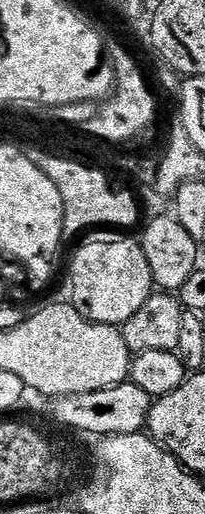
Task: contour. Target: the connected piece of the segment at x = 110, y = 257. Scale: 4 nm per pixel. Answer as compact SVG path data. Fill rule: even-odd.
M104 229L93 234L93 239L85 238L80 248L72 255L72 296L70 302L77 311L81 311L91 323L122 325L146 305L146 301L154 294L154 284L150 265L146 265L146 253L142 253L139 242L135 238L127 239L127 234L116 229Z

